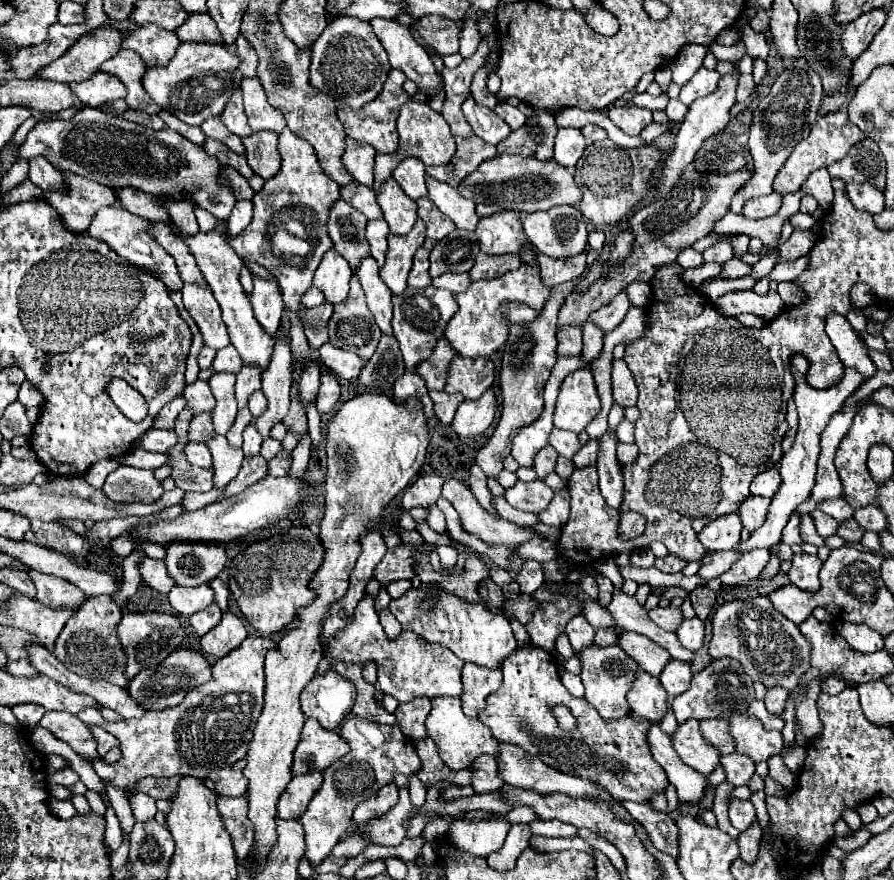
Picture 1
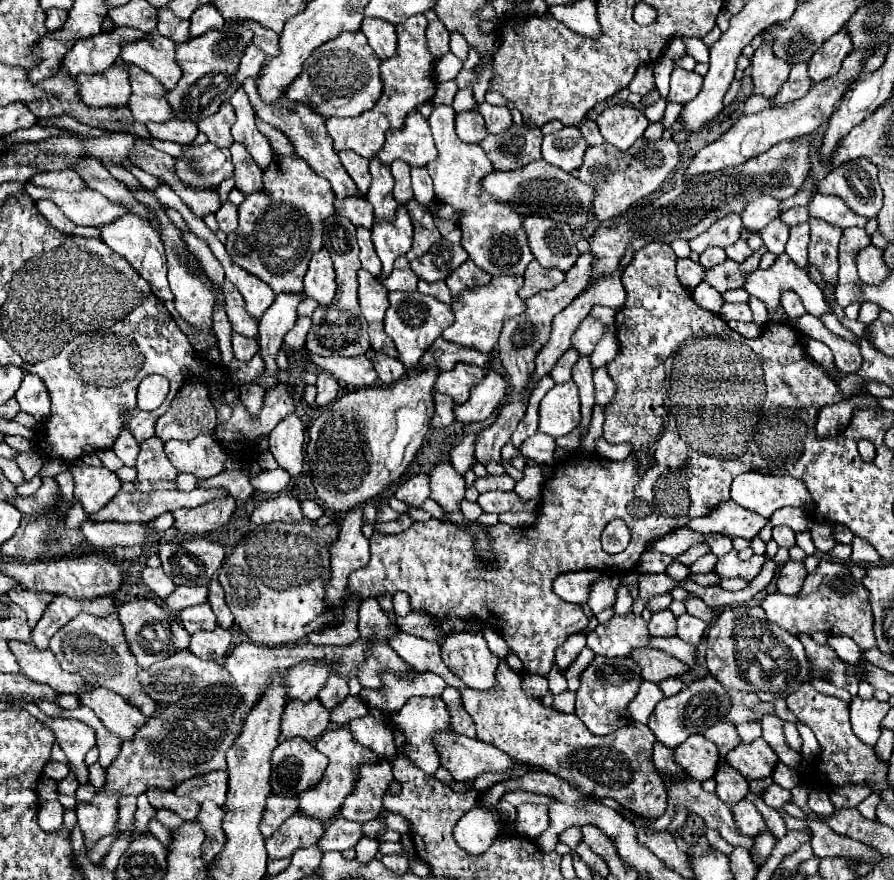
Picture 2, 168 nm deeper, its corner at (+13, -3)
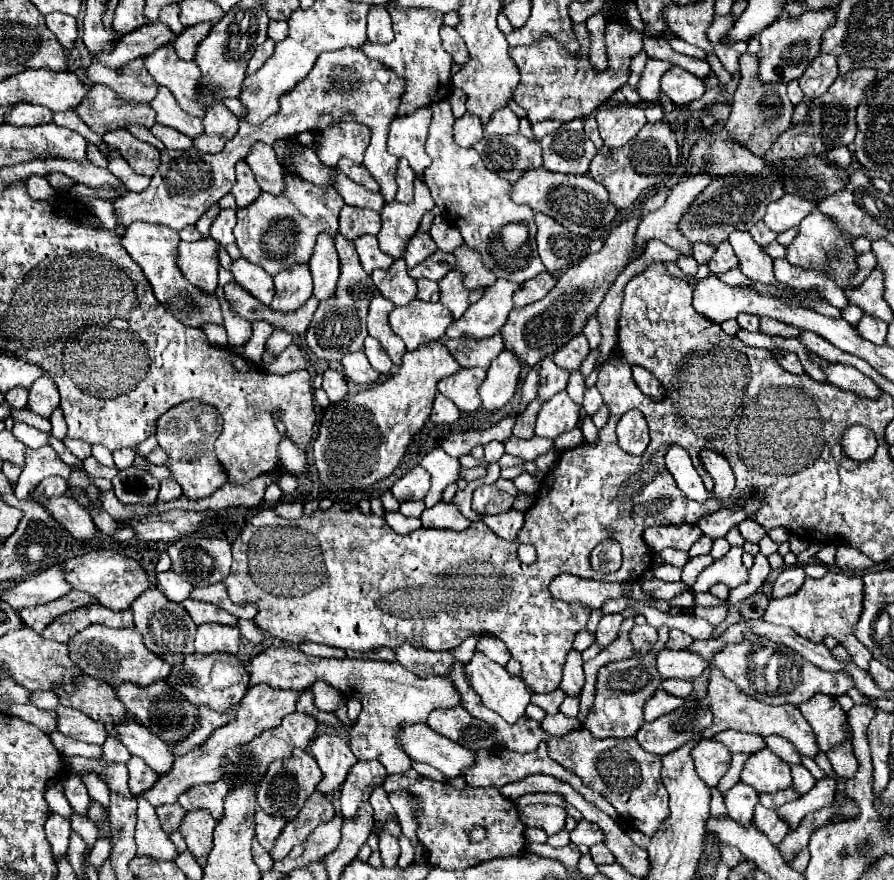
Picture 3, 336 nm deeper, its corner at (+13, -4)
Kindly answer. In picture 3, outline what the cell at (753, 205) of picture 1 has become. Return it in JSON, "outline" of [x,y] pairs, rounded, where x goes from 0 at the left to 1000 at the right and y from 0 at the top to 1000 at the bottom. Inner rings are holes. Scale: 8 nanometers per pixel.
{"outline":[[[877,220],[872,227],[866,227],[859,232],[852,252],[866,264],[877,264],[886,257],[893,257],[895,250],[911,234],[913,234],[913,230],[908,230],[908,227],[902,227],[890,220]]]}

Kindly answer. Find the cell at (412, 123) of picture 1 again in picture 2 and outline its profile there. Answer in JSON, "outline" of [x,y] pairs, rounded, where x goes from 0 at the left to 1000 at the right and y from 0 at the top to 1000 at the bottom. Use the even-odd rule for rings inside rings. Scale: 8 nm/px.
{"outline":[[[470,126],[456,128],[447,147],[438,147],[432,151],[432,163],[423,172],[423,181],[430,188],[450,181],[459,190],[477,190],[479,183],[488,181],[488,167],[483,160],[479,135],[474,135]]]}

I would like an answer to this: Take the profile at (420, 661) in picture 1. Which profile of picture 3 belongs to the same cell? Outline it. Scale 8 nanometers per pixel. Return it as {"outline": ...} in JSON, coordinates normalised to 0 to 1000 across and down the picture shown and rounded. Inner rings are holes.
{"outline":[[[286,777],[282,780],[275,791],[268,798],[266,811],[260,820],[255,820],[253,825],[244,827],[226,850],[210,855],[208,859],[199,861],[192,870],[192,875],[183,882],[179,882],[174,886],[174,891],[161,900],[159,905],[170,914],[170,916],[181,916],[181,914],[195,914],[199,909],[199,905],[221,891],[235,891],[235,889],[244,889],[251,886],[251,877],[255,873],[255,861],[253,855],[268,850],[271,845],[280,843],[282,839],[286,839],[291,832],[302,830],[306,825],[313,823],[313,818],[327,809],[331,809],[331,798],[338,791],[340,784],[309,784],[309,782],[300,782],[300,777]]]}

